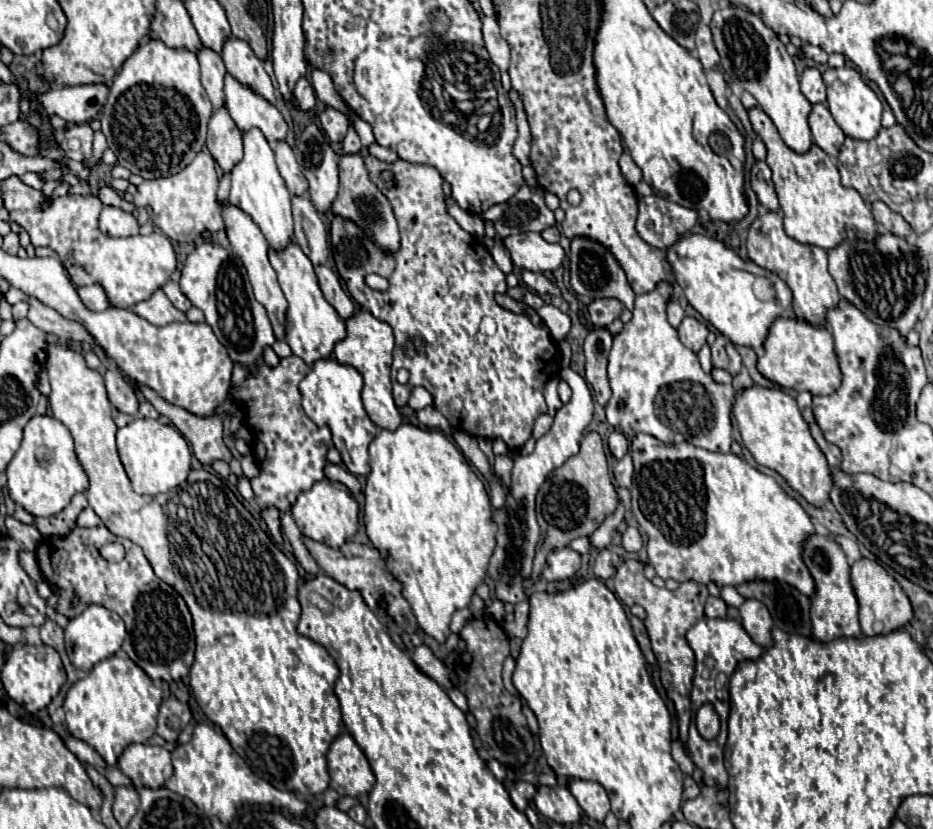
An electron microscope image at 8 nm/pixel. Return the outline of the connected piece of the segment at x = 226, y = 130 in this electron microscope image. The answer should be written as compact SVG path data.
M226 108L212 114L206 146L224 174L230 174L230 170L242 160L242 134L234 126L230 114L226 114Z

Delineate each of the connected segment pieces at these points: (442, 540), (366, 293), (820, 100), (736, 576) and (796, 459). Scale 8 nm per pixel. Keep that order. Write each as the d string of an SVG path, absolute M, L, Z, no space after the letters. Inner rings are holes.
M402 424L398 430L388 432L388 430L380 430L374 438L374 442L370 444L370 474L366 480L366 488L364 488L364 528L366 534L372 542L372 546L380 552L380 558L386 564L386 570L402 584L402 596L406 598L406 602L410 604L420 628L430 634L438 644L444 644L444 640L450 634L450 618L456 610L460 608L468 608L472 602L472 596L476 594L476 588L484 582L484 578L488 576L488 562L490 556L496 548L496 532L498 532L498 524L492 518L492 506L490 506L490 498L486 494L484 484L480 482L480 478L474 474L472 466L468 464L468 460L464 458L464 454L458 450L458 446L448 440L440 430L428 430L428 428L418 428L412 424Z
M366 156L364 162L366 162L366 168L370 170L370 178L374 178L374 184L376 184L376 186L386 194L386 198L390 198L390 202L392 202L392 208L394 208L398 226L402 228L402 248L400 248L396 254L392 254L392 256L384 256L370 240L366 240L366 236L362 234L362 230L358 230L358 226L354 226L354 222L346 222L344 218L338 218L338 216L332 220L332 226L330 226L330 244L332 244L332 254L334 254L334 260L336 260L336 266L338 266L338 274L340 274L342 280L346 282L346 286L348 286L352 298L360 304L360 308L368 310L374 318L378 318L378 320L390 324L392 330L394 330L396 348L394 348L394 362L392 362L392 386L394 386L394 402L396 402L396 406L402 408L402 406L408 404L408 398L402 398L402 384L398 384L398 380L396 380L396 372L398 372L400 368L406 368L406 370L410 372L410 382L408 382L408 386L410 386L410 388L416 388L416 386L426 388L426 390L432 394L432 398L434 398L434 408L446 416L446 420L450 422L450 426L452 426L454 430L462 430L462 432L472 434L472 436L476 436L476 438L490 438L490 426L492 426L492 438L502 438L510 450L520 450L520 448L526 444L526 440L530 438L530 434L532 434L532 426L534 426L536 416L540 416L540 414L546 412L546 402L544 402L544 396L542 396L544 386L546 386L548 378L550 378L550 376L556 376L558 370L560 370L560 352L558 352L558 344L556 344L556 342L552 340L552 336L550 336L550 328L548 328L546 324L534 326L528 316L524 316L524 314L512 314L512 312L500 308L500 306L494 302L494 294L500 292L502 286L503 289L508 288L506 276L504 276L504 272L496 266L496 262L492 260L488 248L486 248L482 242L476 242L476 238L474 238L472 234L468 234L466 230L462 230L462 228L458 226L458 222L446 212L444 192L442 192L442 182L444 182L444 180L442 180L442 176L438 174L438 170L434 170L432 166L410 164L410 162L402 162L402 160L396 160L394 164L386 164L386 162L382 162L382 160L374 158L374 156ZM384 170L390 170L390 172L394 174L394 186L388 186L388 184L380 178L380 174L382 174ZM370 272L376 272L376 274L384 276L384 278L390 282L390 288L388 288L384 294L374 292L372 288L368 288L368 286L364 284L364 276L370 274ZM484 316L490 316L490 318L496 320L498 330L496 330L494 336L484 336L484 334L480 334L478 328L480 328L480 322L482 322Z
M806 68L800 76L800 88L802 94L812 104L824 104L826 102L826 84L822 80L822 74L816 68Z
M638 434L632 440L632 444L630 444L630 456L634 458L634 482L632 482L632 488L630 488L632 514L638 520L640 528L648 536L648 544L646 544L646 548L648 548L648 562L654 566L654 570L656 570L656 574L660 578L664 578L664 580L672 578L672 580L678 580L678 582L694 580L694 582L704 584L704 586L708 586L710 582L714 582L718 588L722 588L722 586L740 586L744 582L774 582L774 580L778 580L778 582L786 582L786 584L794 586L796 590L800 590L808 598L812 598L816 594L814 578L812 578L810 570L806 568L806 564L802 560L804 546L806 546L808 538L814 534L814 524L810 522L810 518L802 510L802 506L794 498L790 498L776 484L774 478L758 472L756 468L752 468L750 464L746 464L746 460L734 456L732 452L730 454L708 452L708 450L690 446L688 442L682 442L682 444L664 444L664 442L658 442L654 436L648 436L648 434Z
M752 386L750 390L736 394L732 412L738 420L744 446L750 450L754 460L760 466L776 470L808 504L824 508L834 486L832 468L812 438L796 400L782 390Z

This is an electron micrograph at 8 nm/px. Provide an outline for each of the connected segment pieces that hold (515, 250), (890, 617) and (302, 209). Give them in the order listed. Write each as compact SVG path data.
M538 232L504 238L514 266L530 272L554 272L562 266L566 254L560 244L546 242Z
M862 558L850 568L850 576L852 576L854 592L856 592L856 598L860 604L860 626L862 626L864 636L876 636L876 632L874 632L876 622L884 624L882 634L890 634L894 630L906 628L914 620L910 600L906 598L906 594L898 586L898 582L880 564L876 564L874 560Z
M308 196L292 198L292 214L294 214L294 240L302 248L302 252L312 260L314 266L322 266L328 260L328 232L314 210Z

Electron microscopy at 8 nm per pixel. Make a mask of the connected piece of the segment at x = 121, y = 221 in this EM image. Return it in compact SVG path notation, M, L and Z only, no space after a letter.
M104 206L100 212L100 230L114 238L128 238L138 234L138 222L132 214L120 208Z

